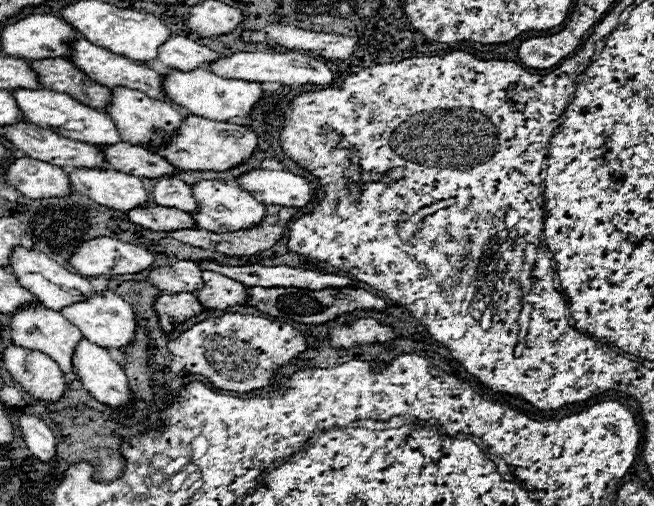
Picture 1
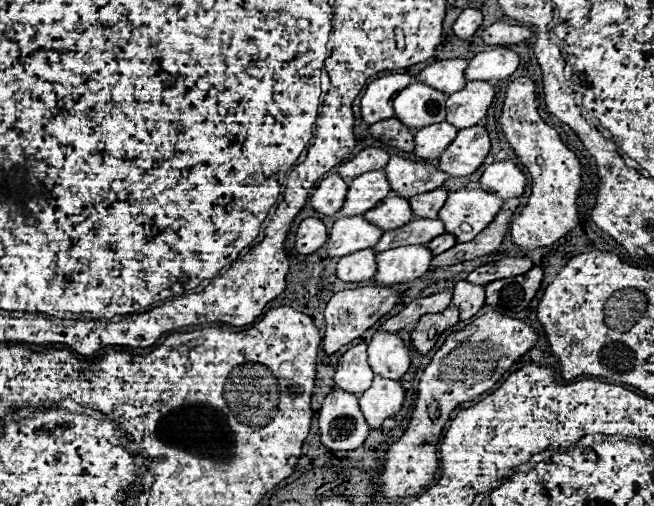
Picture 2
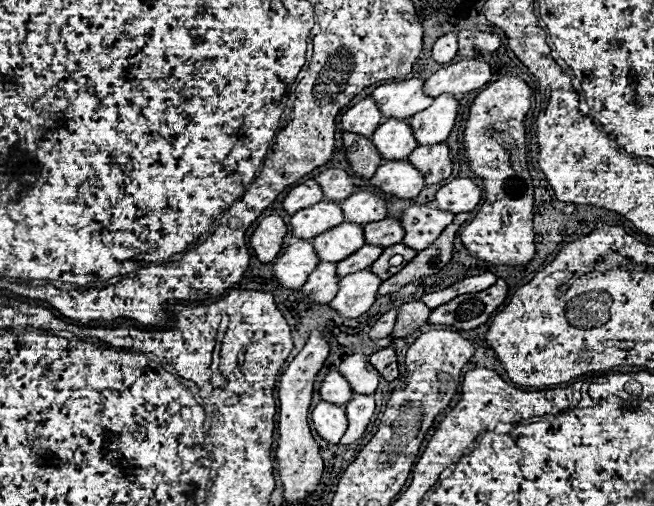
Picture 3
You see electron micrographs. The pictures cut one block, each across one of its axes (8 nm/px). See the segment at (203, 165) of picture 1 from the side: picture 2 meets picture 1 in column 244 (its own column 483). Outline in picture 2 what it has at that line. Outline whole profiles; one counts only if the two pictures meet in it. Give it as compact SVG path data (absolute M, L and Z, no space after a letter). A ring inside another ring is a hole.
M484 126L458 130L456 140L440 156L440 170L448 176L468 176L480 168L488 152L490 136Z

